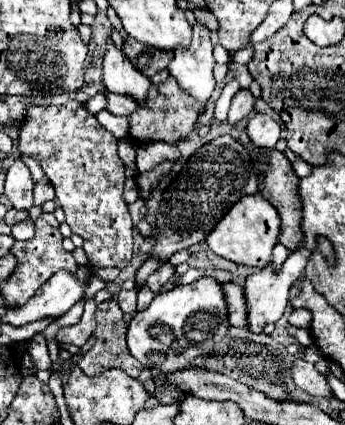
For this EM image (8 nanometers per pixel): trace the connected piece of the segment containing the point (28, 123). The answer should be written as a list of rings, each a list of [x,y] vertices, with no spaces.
[[[69,100],[63,106],[29,106],[19,126],[21,156],[31,156],[41,164],[45,176],[55,188],[59,206],[67,216],[65,222],[71,226],[73,234],[79,234],[85,240],[83,250],[87,252],[89,264],[93,268],[125,268],[133,254],[133,222],[127,202],[123,200],[125,166],[117,156],[117,144],[119,140],[97,122],[97,118],[87,110],[85,104],[77,100]]]

